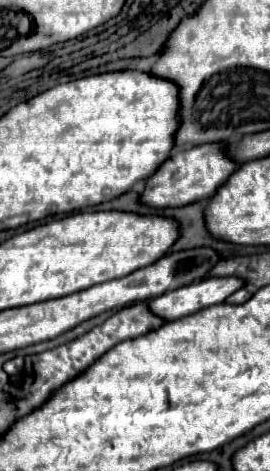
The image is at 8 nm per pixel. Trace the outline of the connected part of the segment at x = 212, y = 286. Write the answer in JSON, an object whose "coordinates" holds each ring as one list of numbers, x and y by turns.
{"coordinates":[[224,276,224,278,206,278,202,282,194,282,190,286,172,290,148,302,150,310,164,320,178,320,182,316,194,314,202,308,222,304,236,290,246,288,244,278]]}

